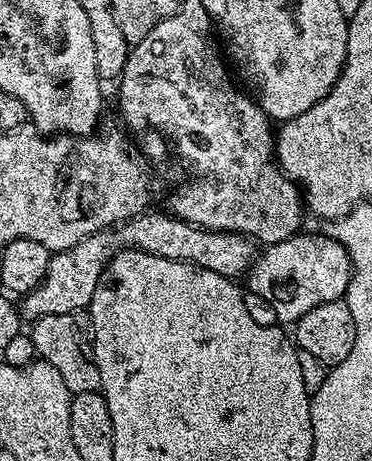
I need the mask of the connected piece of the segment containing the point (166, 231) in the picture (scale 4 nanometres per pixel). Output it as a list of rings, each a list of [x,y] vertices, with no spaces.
[[[148,210],[137,216],[136,219],[128,219],[126,224],[118,229],[108,229],[92,235],[91,238],[73,245],[73,249],[56,251],[49,261],[49,269],[45,269],[45,277],[32,289],[32,291],[21,299],[21,314],[24,320],[34,321],[41,317],[53,317],[57,313],[73,313],[74,311],[87,311],[93,301],[93,293],[97,293],[97,285],[103,276],[103,270],[107,268],[112,255],[116,251],[127,248],[144,251],[157,257],[165,257],[169,261],[181,261],[192,263],[195,267],[204,267],[213,273],[221,273],[226,279],[238,280],[246,276],[248,267],[257,258],[257,247],[246,235],[230,235],[224,231],[205,231],[200,227],[194,227],[184,219],[177,219],[166,210]]]

